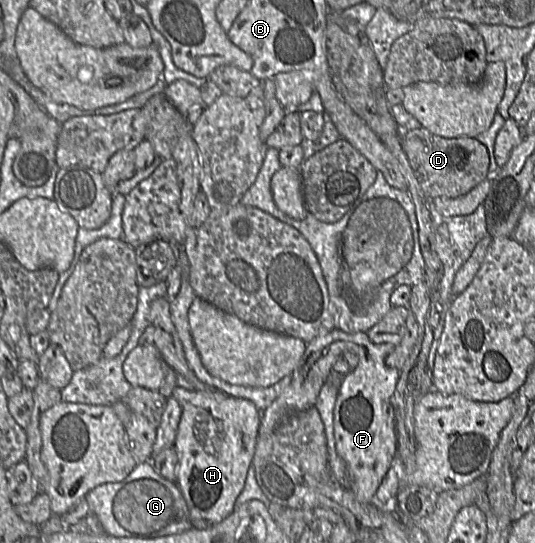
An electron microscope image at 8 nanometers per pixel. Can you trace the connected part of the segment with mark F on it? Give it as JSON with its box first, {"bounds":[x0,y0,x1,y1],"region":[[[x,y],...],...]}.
{"bounds":[334,332,400,503],"region":[[[357,332],[357,333],[347,333],[352,334],[351,342],[353,344],[357,344],[355,348],[349,348],[350,352],[355,353],[359,357],[359,365],[353,371],[346,374],[346,376],[342,380],[342,384],[339,388],[336,403],[334,406],[334,437],[336,441],[336,450],[339,456],[345,461],[347,465],[347,472],[349,476],[349,488],[350,491],[354,494],[355,498],[361,503],[373,503],[373,499],[377,492],[378,487],[380,486],[383,478],[387,474],[389,468],[392,466],[393,459],[397,456],[397,434],[396,434],[396,420],[395,420],[395,409],[391,404],[391,399],[394,396],[396,391],[396,387],[400,378],[400,371],[396,368],[392,368],[387,366],[386,358],[390,353],[394,351],[396,345],[391,343],[382,343],[377,344],[370,340],[367,332]]]}

